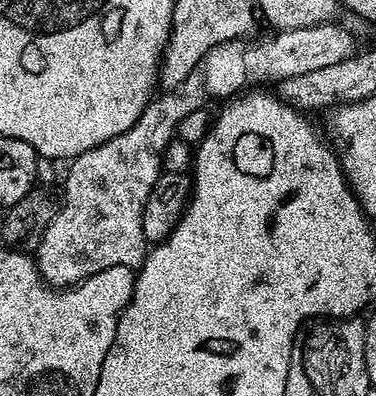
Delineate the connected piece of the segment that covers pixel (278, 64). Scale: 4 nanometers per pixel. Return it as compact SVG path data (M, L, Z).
M329 21L326 23L319 23L313 27L303 27L302 29L294 29L293 31L285 31L283 29L277 30L275 33L268 33L272 35L260 35L257 39L247 39L241 37L232 39L227 43L219 43L210 49L210 53L206 53L206 57L200 59L199 65L190 73L190 77L186 77L183 84L175 90L165 90L161 99L159 97L153 98L148 106L144 108L140 119L130 129L126 129L122 133L118 133L110 141L106 141L102 145L98 145L94 149L90 149L86 153L77 155L75 159L67 164L68 176L64 179L64 200L59 200L58 210L52 217L52 223L44 230L44 239L36 246L34 252L34 267L38 272L40 270L39 278L43 280L49 288L52 289L71 289L76 284L81 283L83 279L88 279L94 273L102 273L106 269L114 269L115 267L130 267L138 269L143 265L146 258L146 240L142 233L142 209L146 205L146 197L150 197L150 189L154 189L157 179L162 174L162 160L164 157L164 150L169 143L173 142L174 134L177 132L177 127L180 119L186 117L188 113L194 112L205 106L204 98L209 95L212 99L220 99L219 101L228 101L233 97L239 96L245 89L256 89L259 83L275 84L277 81L285 79L286 77L294 77L302 73L310 73L314 69L322 69L326 65L338 65L344 59L353 58L354 51L352 51L352 35L344 27L339 27L339 22Z

